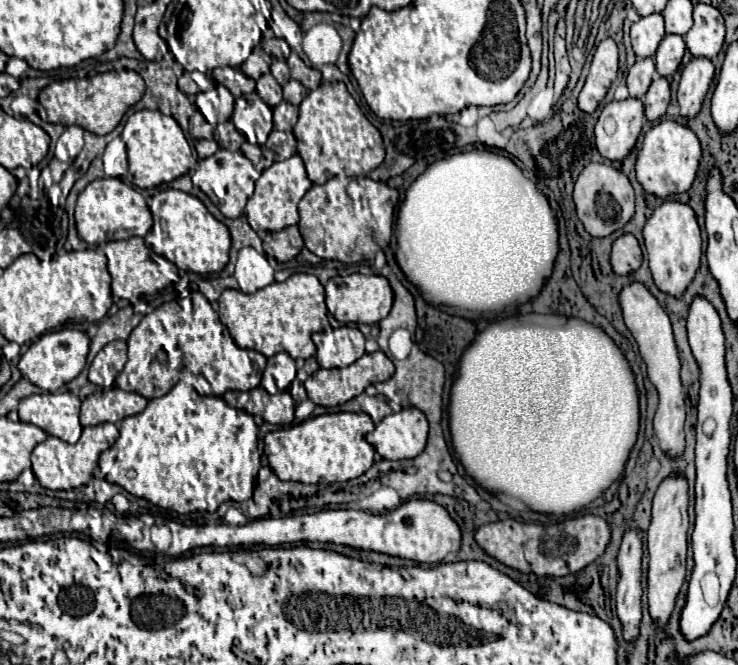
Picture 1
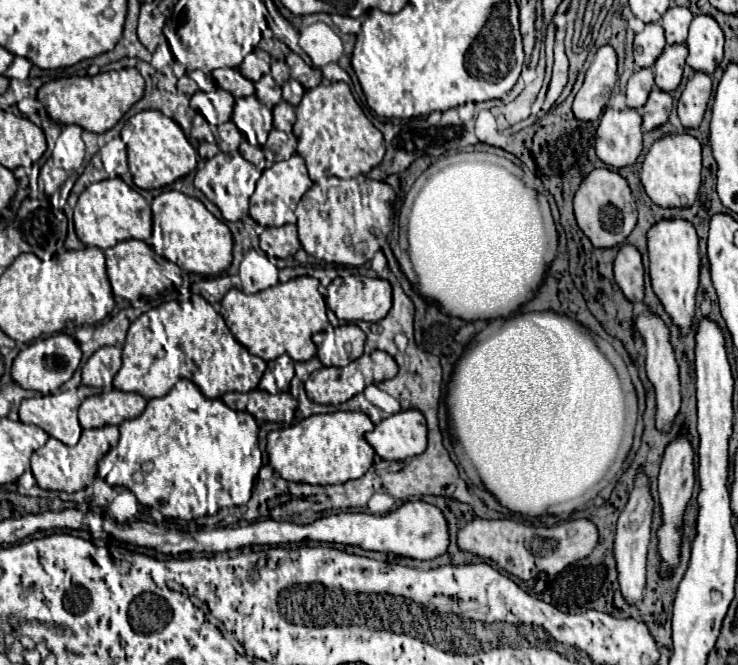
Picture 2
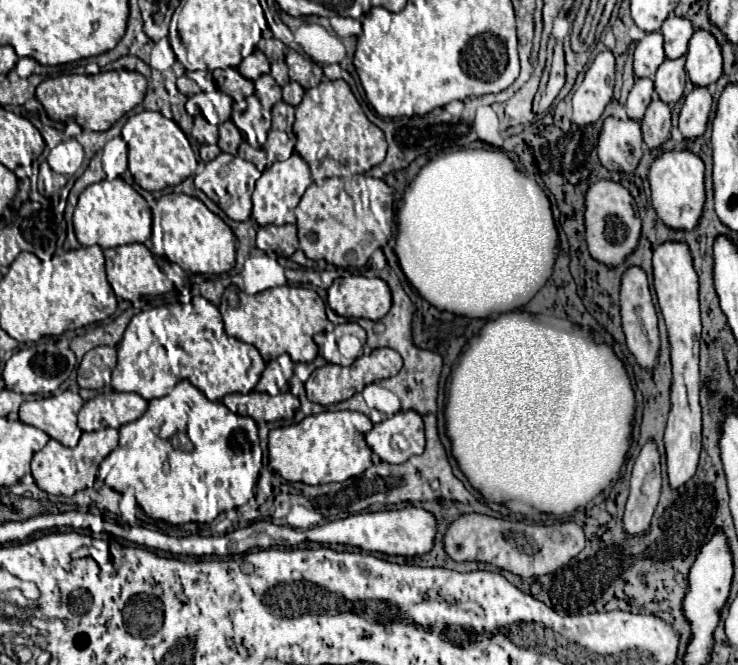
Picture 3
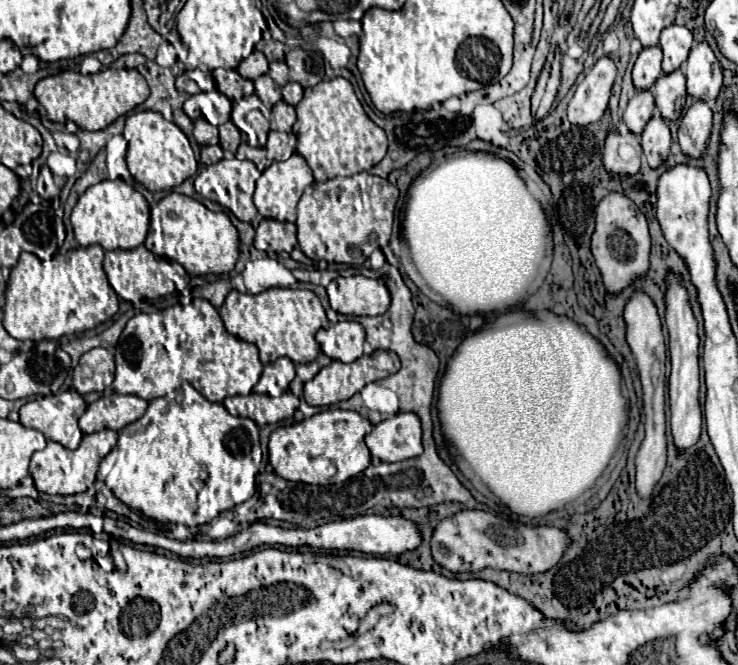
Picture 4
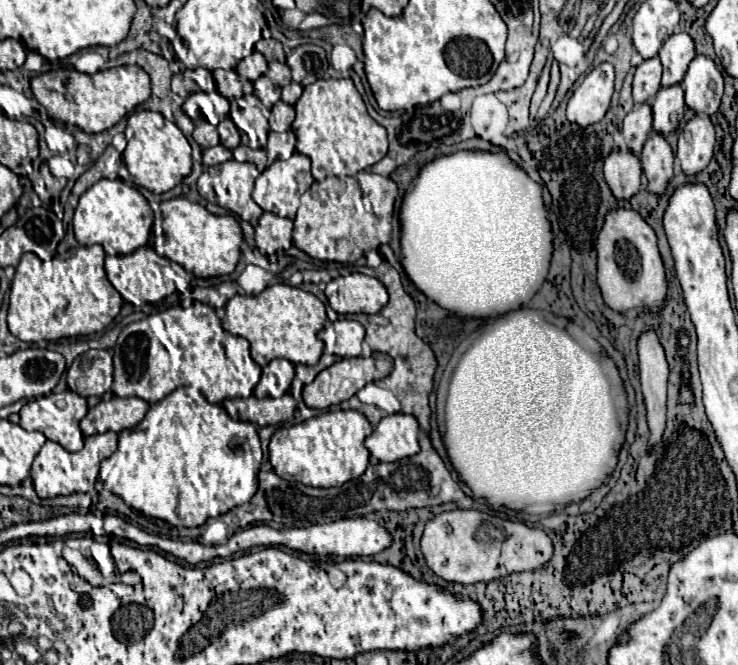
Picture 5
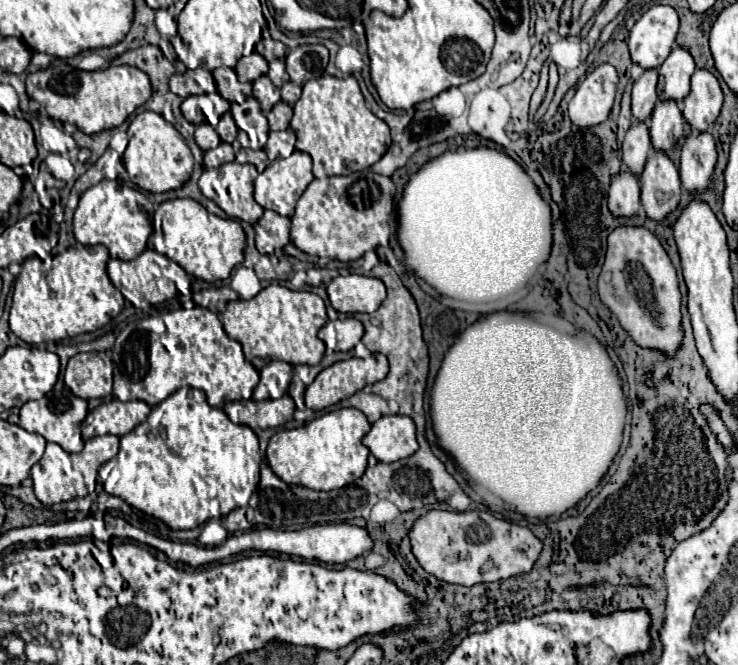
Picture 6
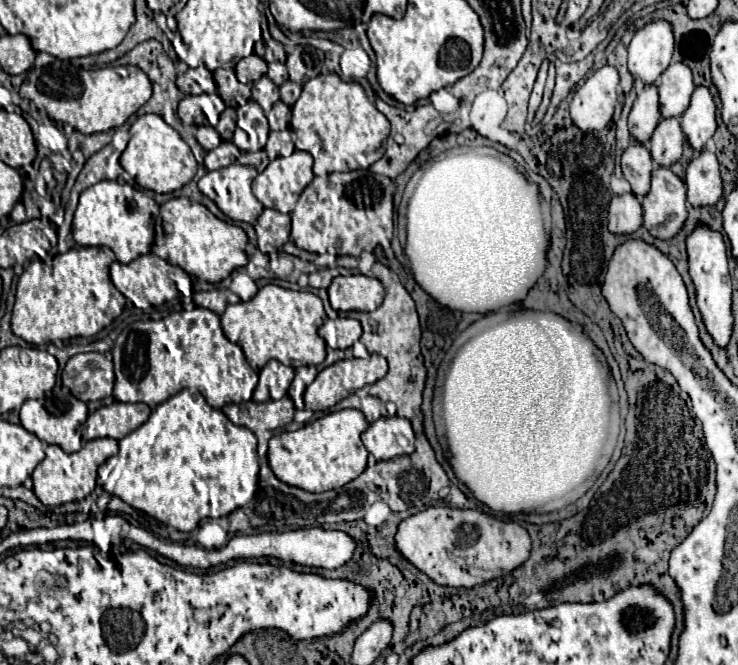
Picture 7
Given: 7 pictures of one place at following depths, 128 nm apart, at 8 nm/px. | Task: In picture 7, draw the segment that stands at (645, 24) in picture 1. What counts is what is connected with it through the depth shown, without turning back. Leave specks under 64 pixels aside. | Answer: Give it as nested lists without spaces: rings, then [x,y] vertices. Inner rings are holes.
[[[654,84],[646,86],[644,92],[636,98],[632,112],[628,116],[628,128],[636,142],[646,144],[652,138],[652,132],[656,130],[656,124],[660,122],[660,110],[658,110],[658,90]]]

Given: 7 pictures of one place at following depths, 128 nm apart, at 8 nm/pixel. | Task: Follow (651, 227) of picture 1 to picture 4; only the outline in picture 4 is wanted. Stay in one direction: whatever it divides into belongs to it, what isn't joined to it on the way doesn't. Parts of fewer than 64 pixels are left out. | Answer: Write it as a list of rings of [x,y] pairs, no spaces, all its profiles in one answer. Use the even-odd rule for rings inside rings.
[[[670,274],[668,278],[668,292],[666,292],[666,326],[670,334],[670,428],[674,434],[674,442],[680,450],[686,450],[700,438],[702,426],[702,410],[698,400],[698,386],[700,386],[700,368],[698,368],[698,322],[692,314],[688,304],[688,292],[680,284],[680,278]]]

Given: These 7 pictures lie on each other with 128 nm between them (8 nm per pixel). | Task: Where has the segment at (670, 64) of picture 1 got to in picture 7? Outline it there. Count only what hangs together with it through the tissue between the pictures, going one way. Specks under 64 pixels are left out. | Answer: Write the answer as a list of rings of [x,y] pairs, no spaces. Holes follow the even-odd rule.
[[[678,118],[660,120],[650,140],[650,154],[654,164],[670,168],[682,156],[682,146],[684,146],[684,132],[680,128],[680,120]]]

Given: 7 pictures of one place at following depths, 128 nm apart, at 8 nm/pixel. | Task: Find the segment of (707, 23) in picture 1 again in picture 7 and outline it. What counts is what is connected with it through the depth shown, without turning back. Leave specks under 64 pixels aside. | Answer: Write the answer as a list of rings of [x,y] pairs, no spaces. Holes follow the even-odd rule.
[[[698,86],[694,90],[690,108],[680,116],[680,126],[688,144],[696,152],[702,152],[706,148],[706,142],[716,132],[716,106],[708,88]]]

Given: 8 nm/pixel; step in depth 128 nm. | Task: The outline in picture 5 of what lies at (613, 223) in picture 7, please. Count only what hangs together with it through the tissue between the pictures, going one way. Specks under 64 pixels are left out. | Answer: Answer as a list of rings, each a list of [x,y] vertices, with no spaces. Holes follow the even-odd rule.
[[[614,150],[604,162],[604,176],[616,200],[628,200],[640,190],[642,168],[632,152]]]

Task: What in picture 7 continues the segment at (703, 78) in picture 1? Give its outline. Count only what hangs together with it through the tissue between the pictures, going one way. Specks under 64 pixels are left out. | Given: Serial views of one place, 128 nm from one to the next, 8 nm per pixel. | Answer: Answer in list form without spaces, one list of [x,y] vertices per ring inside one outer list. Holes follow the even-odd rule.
[[[704,150],[694,154],[686,168],[688,202],[692,206],[714,206],[722,198],[722,180],[718,160],[712,152]]]

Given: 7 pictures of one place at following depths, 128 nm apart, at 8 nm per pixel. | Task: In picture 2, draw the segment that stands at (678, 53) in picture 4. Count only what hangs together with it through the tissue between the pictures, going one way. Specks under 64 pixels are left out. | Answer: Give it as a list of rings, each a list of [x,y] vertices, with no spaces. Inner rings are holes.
[[[672,4],[666,14],[662,16],[662,28],[666,32],[666,42],[668,44],[684,44],[688,36],[692,14],[690,10]]]

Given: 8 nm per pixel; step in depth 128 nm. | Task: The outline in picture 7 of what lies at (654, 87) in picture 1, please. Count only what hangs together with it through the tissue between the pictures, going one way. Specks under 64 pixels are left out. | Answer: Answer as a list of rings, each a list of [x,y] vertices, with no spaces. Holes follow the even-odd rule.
[[[656,168],[652,188],[642,198],[644,226],[660,240],[672,240],[688,218],[684,182],[670,168]]]

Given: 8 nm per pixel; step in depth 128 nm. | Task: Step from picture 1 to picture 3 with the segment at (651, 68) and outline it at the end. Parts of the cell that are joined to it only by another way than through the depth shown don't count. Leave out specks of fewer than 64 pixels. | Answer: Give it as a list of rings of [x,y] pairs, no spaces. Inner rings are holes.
[[[638,78],[634,88],[630,90],[630,96],[626,100],[626,112],[632,120],[640,122],[644,118],[644,112],[654,96],[654,82],[650,78]]]

